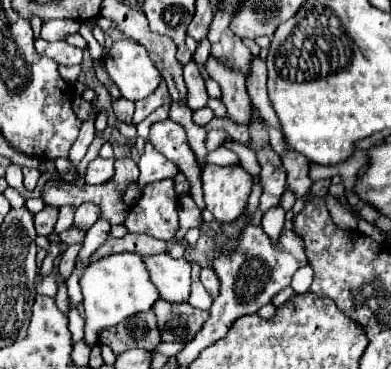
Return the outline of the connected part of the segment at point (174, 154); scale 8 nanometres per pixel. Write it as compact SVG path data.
M162 120L152 124L148 140L158 152L162 152L168 160L172 160L180 168L180 172L190 182L192 200L200 210L206 210L206 202L202 198L202 186L200 186L200 164L192 148L188 146L186 130L172 120Z

